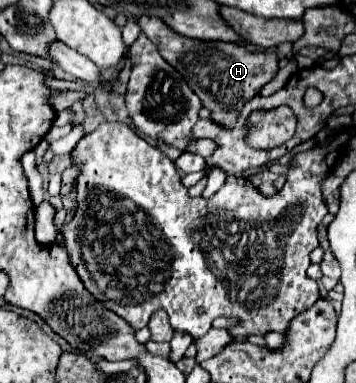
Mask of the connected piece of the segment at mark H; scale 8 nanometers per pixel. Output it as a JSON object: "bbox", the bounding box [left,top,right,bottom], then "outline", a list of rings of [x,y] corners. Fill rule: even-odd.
{"bbox":[139,16,279,128],"outline":[[[155,16],[139,18],[141,30],[159,46],[161,56],[175,66],[185,78],[189,88],[199,96],[203,108],[211,112],[211,120],[223,128],[233,128],[245,102],[255,98],[259,90],[271,82],[279,70],[277,56],[273,52],[251,52],[245,46],[231,42],[201,42],[171,30],[163,20]]]}

